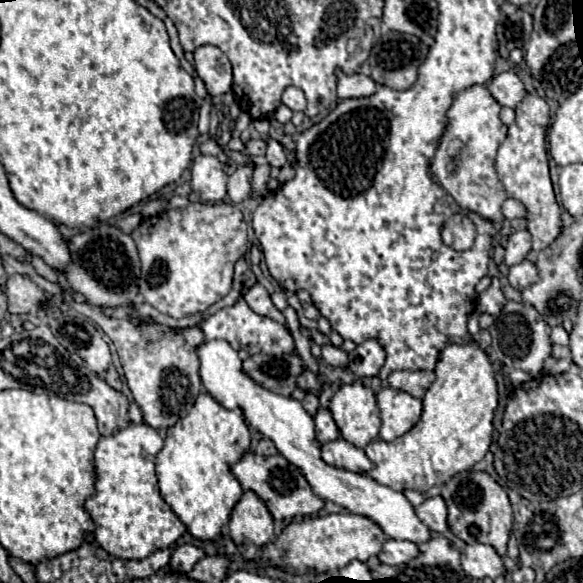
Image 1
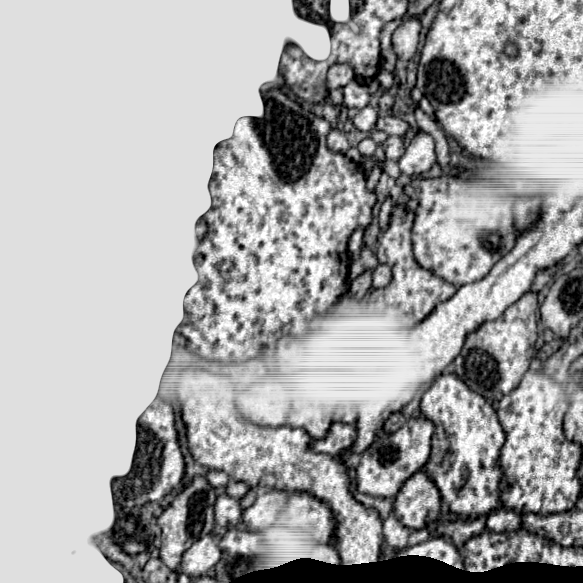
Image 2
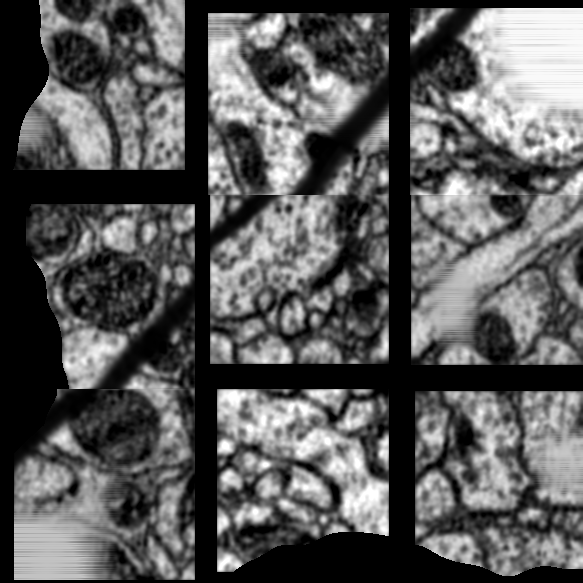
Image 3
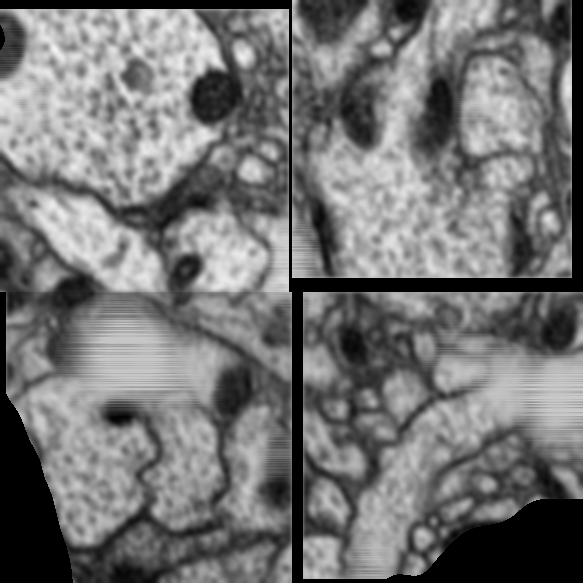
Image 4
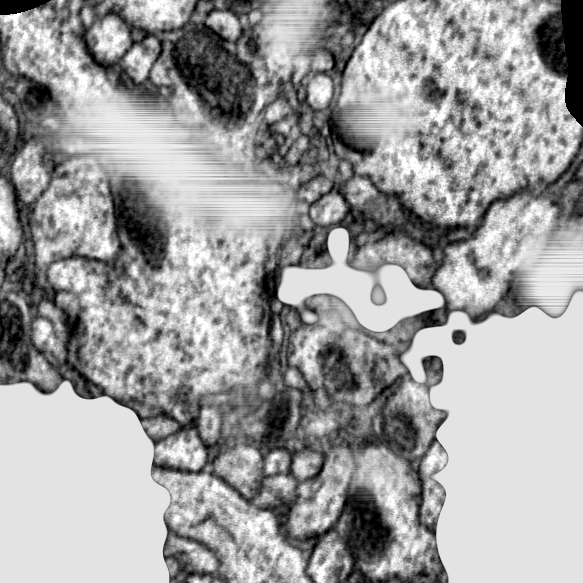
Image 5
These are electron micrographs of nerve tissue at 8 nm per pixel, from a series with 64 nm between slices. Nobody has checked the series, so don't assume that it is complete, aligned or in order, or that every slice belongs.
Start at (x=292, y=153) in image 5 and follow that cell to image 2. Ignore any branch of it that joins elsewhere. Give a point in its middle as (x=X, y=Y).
(x=364, y=120)

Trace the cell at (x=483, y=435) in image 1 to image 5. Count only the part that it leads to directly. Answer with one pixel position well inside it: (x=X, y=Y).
(x=253, y=559)

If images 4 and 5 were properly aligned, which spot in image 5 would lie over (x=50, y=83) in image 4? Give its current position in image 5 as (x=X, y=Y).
(x=516, y=88)

